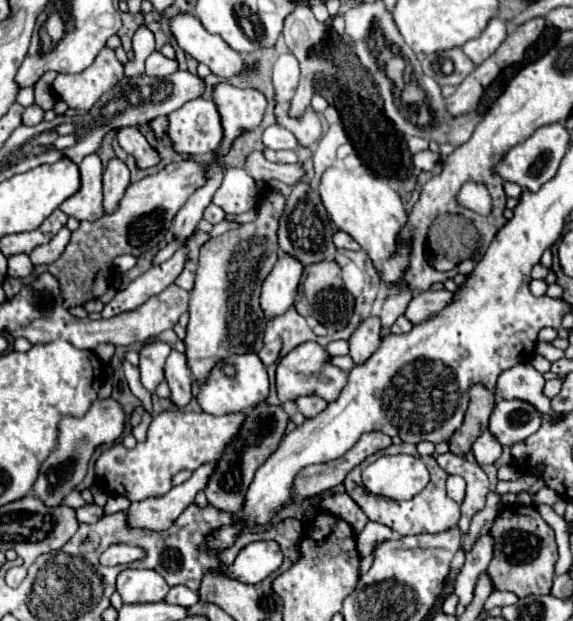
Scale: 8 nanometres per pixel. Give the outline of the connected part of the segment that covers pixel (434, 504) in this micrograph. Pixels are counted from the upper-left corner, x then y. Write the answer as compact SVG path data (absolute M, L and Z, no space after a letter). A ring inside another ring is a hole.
M392 444L387 450L379 450L377 454L369 456L365 462L361 462L359 466L355 466L355 468L345 476L345 480L343 480L345 492L359 504L359 508L367 514L369 520L381 522L381 524L389 526L391 530L399 532L401 536L407 536L407 534L423 534L423 532L443 532L443 530L449 530L449 528L453 528L453 526L459 524L459 516L461 516L461 514L459 514L459 504L457 504L453 498L449 498L447 492L445 492L447 472L439 468L439 464L435 462L433 456L421 456L423 464L427 466L427 470L429 470L429 474L431 474L431 482L429 482L415 498L399 502L399 500L391 500L391 498L383 498L383 496L375 496L375 494L371 494L371 492L367 492L367 488L365 488L363 482L361 482L361 472L363 472L363 468L365 468L367 464L375 462L375 460L377 460L379 456L383 456L383 454L411 454L411 456L419 456L413 444Z

